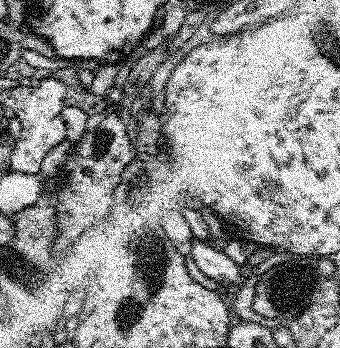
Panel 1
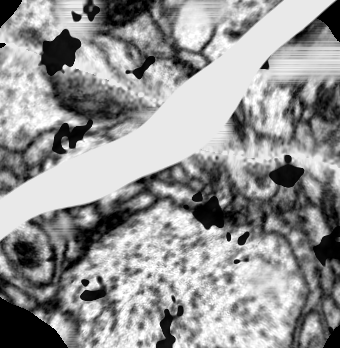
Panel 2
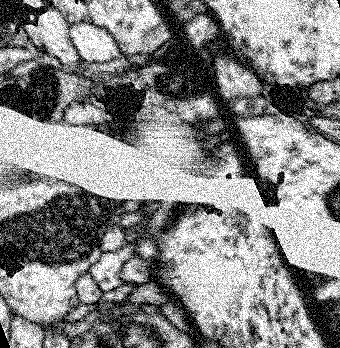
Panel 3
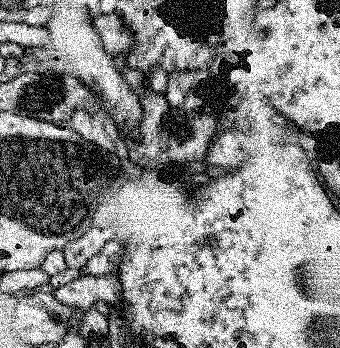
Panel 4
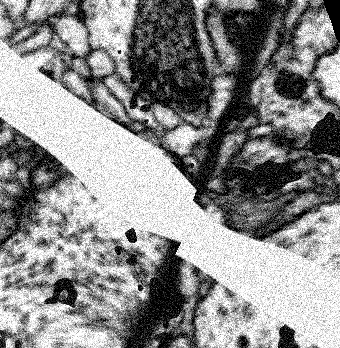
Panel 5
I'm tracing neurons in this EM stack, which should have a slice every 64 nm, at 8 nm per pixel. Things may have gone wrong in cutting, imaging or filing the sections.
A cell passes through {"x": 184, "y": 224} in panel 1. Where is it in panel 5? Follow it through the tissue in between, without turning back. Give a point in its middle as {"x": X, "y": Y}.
{"x": 164, "y": 117}

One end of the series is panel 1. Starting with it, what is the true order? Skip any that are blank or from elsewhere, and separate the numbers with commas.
1, 2, 3, 4, 5

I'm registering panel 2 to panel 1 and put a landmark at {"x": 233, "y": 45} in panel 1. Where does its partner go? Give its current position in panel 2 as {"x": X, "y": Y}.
{"x": 283, "y": 325}

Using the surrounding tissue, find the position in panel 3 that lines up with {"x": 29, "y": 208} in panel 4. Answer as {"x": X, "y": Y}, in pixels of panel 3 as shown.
{"x": 40, "y": 253}

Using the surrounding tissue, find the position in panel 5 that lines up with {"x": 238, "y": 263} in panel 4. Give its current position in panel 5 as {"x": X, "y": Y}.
{"x": 129, "y": 288}

